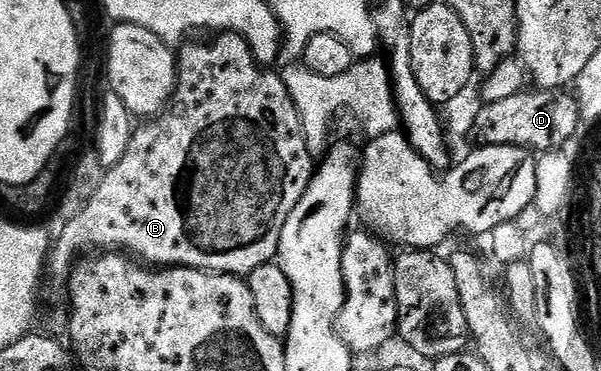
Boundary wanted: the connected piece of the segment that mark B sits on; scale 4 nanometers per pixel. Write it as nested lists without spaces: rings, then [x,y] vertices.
[[[220,33],[215,36],[213,43],[192,43],[188,41],[179,48],[176,60],[176,90],[173,91],[167,107],[159,115],[149,118],[135,128],[130,137],[130,145],[126,145],[126,153],[118,165],[107,168],[102,183],[95,190],[89,203],[82,209],[80,215],[67,220],[63,224],[60,236],[55,236],[48,253],[46,264],[50,275],[60,282],[67,284],[68,276],[73,267],[81,258],[83,247],[96,247],[92,249],[119,249],[137,260],[148,265],[162,267],[196,267],[200,271],[221,271],[224,275],[247,277],[258,265],[266,265],[276,259],[276,250],[282,237],[282,229],[286,225],[286,217],[298,205],[302,193],[306,193],[308,183],[314,174],[312,151],[308,148],[309,136],[305,135],[300,124],[300,114],[286,89],[283,78],[276,75],[267,66],[257,63],[252,56],[248,42],[241,35]]]

